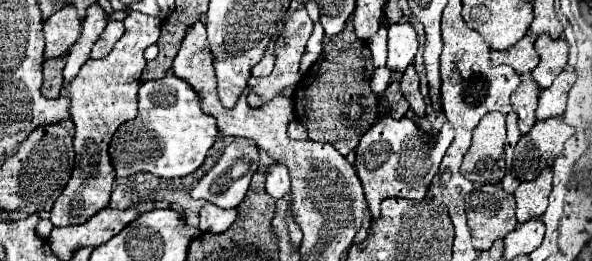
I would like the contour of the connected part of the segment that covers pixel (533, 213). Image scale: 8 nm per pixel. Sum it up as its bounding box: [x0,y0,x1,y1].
[516,169,552,223]

